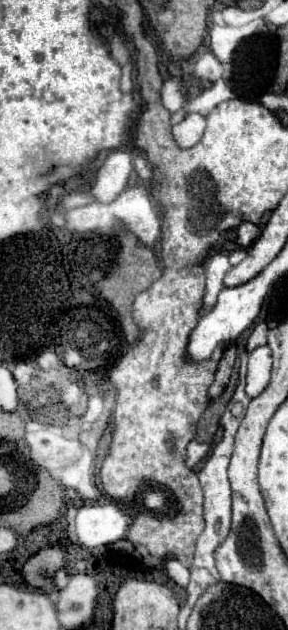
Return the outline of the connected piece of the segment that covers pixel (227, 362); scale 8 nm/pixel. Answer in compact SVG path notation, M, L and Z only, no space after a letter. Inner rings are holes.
M229 344L221 362L219 362L219 368L217 368L217 374L215 374L215 382L209 390L209 398L217 398L223 388L227 386L229 382L229 376L231 376L231 370L233 370L233 364L235 364L235 344Z

